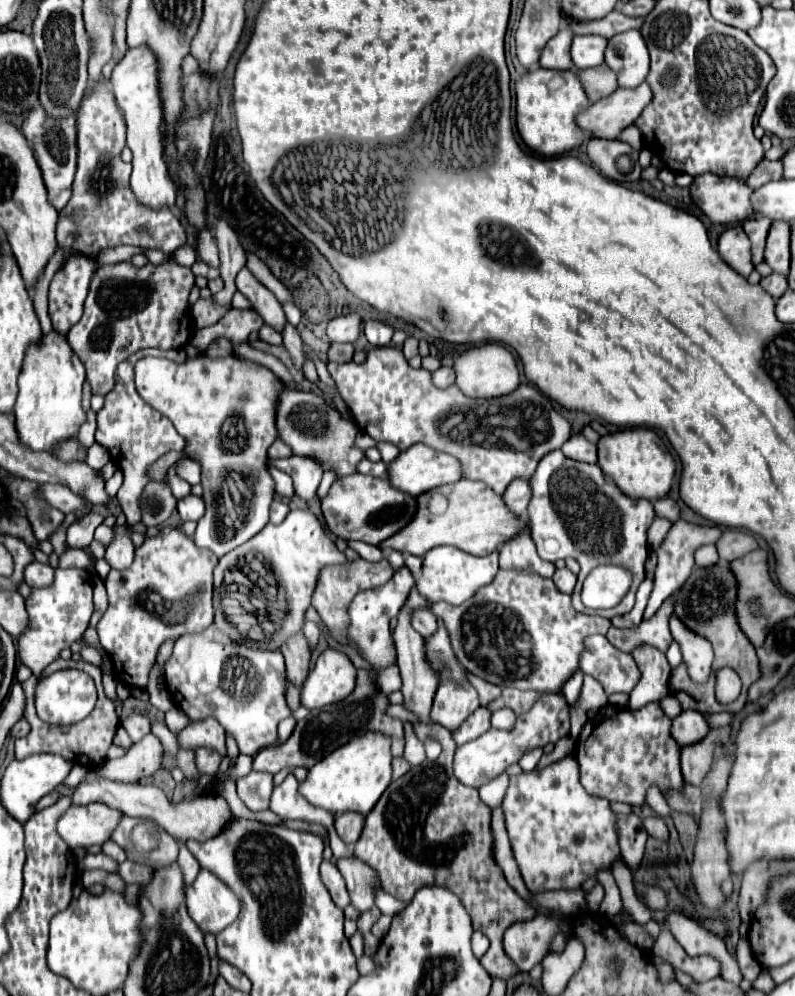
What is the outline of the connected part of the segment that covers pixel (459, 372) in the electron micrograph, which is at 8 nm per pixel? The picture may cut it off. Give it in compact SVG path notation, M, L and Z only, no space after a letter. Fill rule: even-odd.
M488 342L476 348L462 352L456 358L456 386L470 398L490 398L490 396L504 396L506 392L514 392L520 384L516 360L502 344Z

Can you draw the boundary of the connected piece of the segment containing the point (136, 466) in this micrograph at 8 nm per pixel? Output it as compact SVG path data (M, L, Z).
M144 348L134 352L132 356L128 356L122 364L118 364L116 370L116 384L114 388L104 396L104 406L102 410L96 414L98 416L98 430L96 430L96 442L106 446L112 454L112 460L118 462L120 470L124 472L124 484L118 490L116 498L126 514L126 520L130 524L140 522L140 506L138 506L138 498L142 494L142 488L146 486L146 482L150 480L146 470L152 462L156 462L162 454L170 452L170 450L184 450L186 440L176 432L176 428L170 424L170 420L166 420L158 410L150 408L136 392L134 388L134 364L144 356L160 356L160 358L168 358L172 362L184 362L186 360L186 350L184 348L176 348L176 350L156 350L156 348Z

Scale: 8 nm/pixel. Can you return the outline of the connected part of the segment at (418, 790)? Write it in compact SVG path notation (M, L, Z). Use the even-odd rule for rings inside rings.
M416 724L414 732L418 732L420 740L426 740L426 736L434 736L442 744L442 754L434 762L422 762L416 768L410 768L400 780L394 780L382 798L378 800L378 806L372 808L372 812L366 816L366 826L360 836L360 840L354 844L354 854L362 860L366 860L380 876L382 886L388 894L392 894L398 900L410 902L412 896L422 886L442 886L454 892L466 912L472 918L474 930L484 932L490 938L490 950L480 958L482 966L490 976L500 976L508 980L512 974L518 972L516 964L502 952L502 934L504 930L518 920L532 920L538 912L522 900L514 888L506 882L502 868L494 862L494 838L490 828L490 808L482 804L478 798L478 790L468 788L458 782L458 778L452 772L452 758L456 752L456 742L452 740L452 734L446 732L440 724Z

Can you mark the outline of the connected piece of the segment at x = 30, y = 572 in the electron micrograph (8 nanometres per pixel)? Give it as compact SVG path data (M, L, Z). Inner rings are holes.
M32 562L26 568L24 578L26 578L26 584L30 588L44 588L50 582L54 582L54 568L46 566L46 564L40 564L40 562Z

